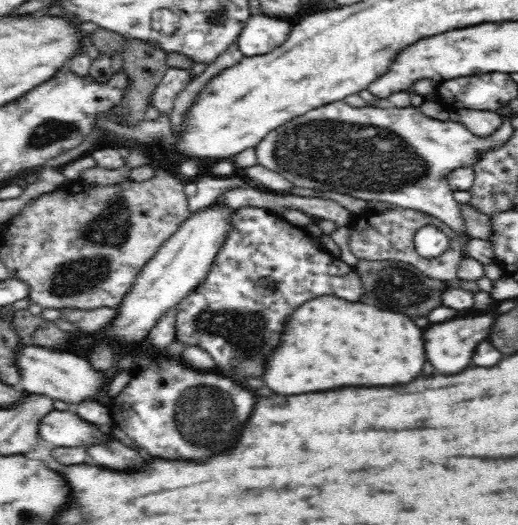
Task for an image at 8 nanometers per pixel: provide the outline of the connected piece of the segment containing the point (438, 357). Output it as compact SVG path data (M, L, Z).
M481 313L481 315L471 315L463 319L453 319L447 323L433 325L425 331L425 351L429 363L441 373L441 375L455 375L471 365L471 357L475 353L475 345L485 341L489 337L489 327L493 325L495 315L493 313Z

